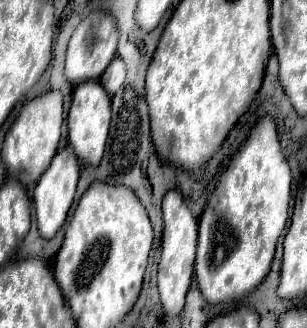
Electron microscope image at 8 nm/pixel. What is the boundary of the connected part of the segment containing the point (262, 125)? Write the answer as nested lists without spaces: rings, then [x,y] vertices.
[[[271,116],[261,118],[261,122],[251,130],[247,142],[239,148],[239,152],[231,158],[227,170],[221,174],[217,188],[213,190],[205,212],[199,220],[199,244],[197,244],[197,260],[195,260],[195,276],[201,294],[211,304],[237,300],[241,296],[251,294],[267,276],[275,246],[289,216],[289,198],[291,198],[291,170],[281,154],[277,128]]]

